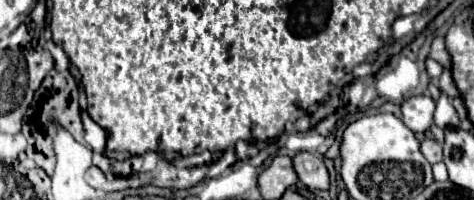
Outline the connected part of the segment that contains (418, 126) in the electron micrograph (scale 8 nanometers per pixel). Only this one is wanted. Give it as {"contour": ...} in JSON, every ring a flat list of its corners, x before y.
{"contour":[[420,95,404,101,402,105,402,121,416,133,424,133,432,125,434,115,434,99,430,95]]}

